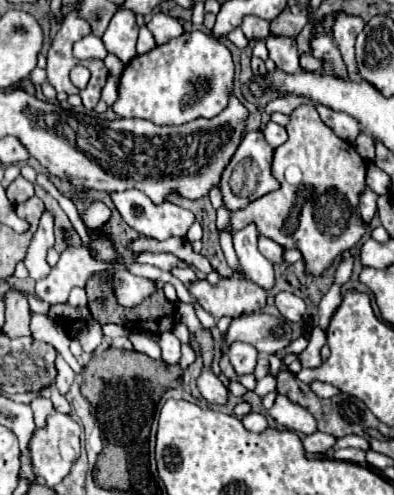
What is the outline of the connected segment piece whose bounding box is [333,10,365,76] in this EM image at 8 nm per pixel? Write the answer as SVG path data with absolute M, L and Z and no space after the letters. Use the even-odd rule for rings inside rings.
M337 10L333 16L335 16L333 38L335 38L337 46L339 46L339 52L343 56L343 62L347 66L349 74L355 76L357 68L355 68L355 50L353 50L353 46L355 46L357 34L363 30L365 22L359 16L349 14L345 10Z

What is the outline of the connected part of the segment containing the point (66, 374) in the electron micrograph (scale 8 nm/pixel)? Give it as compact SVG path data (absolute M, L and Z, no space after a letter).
M57 352L57 360L55 360L55 368L57 368L57 378L55 378L55 386L59 388L61 394L67 394L71 382L73 382L73 370L71 366L61 358L61 354Z

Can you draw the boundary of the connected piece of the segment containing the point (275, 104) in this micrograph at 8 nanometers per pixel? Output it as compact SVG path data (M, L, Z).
M279 96L267 104L267 114L273 114L273 112L291 114L301 104L311 104L311 100L307 100L307 96Z

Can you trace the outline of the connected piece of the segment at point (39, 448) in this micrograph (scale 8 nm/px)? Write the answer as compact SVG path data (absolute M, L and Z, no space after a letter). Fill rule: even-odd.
M53 414L47 420L47 426L43 430L35 430L31 438L31 460L33 460L33 472L39 478L65 478L71 470L71 464L79 458L79 424L69 414Z

